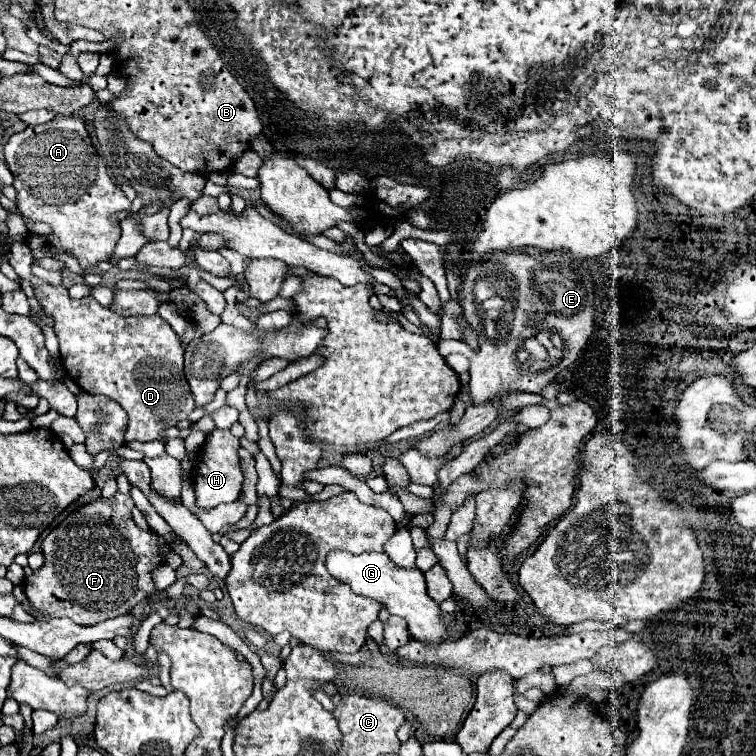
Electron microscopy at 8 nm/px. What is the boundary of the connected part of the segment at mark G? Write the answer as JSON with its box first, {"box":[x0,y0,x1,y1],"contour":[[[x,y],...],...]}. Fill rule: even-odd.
{"box":[326,551,450,645],"contour":[[[332,551],[326,559],[326,567],[336,579],[346,581],[352,587],[352,591],[358,591],[358,595],[376,599],[384,603],[392,615],[404,617],[408,621],[408,631],[416,641],[424,645],[440,645],[450,637],[448,621],[444,619],[444,613],[440,611],[440,603],[428,595],[426,581],[420,569],[398,567],[390,561],[386,553],[372,553],[372,551],[360,553],[360,555]]]}

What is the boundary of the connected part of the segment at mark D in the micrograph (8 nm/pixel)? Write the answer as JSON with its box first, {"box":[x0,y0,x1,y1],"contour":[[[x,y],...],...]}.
{"box":[8,241,196,443],"contour":[[[20,241],[12,243],[8,261],[18,277],[36,285],[36,297],[54,319],[54,331],[60,341],[60,361],[66,375],[82,391],[114,399],[128,413],[126,443],[164,441],[166,427],[188,419],[196,405],[184,377],[184,345],[162,317],[122,317],[102,307],[94,297],[80,301],[68,299],[64,285],[52,287],[32,275],[30,249]]]}

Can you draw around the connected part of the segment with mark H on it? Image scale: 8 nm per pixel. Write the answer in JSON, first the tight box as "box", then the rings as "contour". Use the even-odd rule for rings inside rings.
{"box":[196,429,244,509],"contour":[[[214,429],[206,443],[200,449],[200,463],[196,467],[196,505],[202,509],[212,509],[220,503],[232,503],[240,497],[240,489],[244,481],[237,450],[240,447],[239,439],[229,430]]]}

